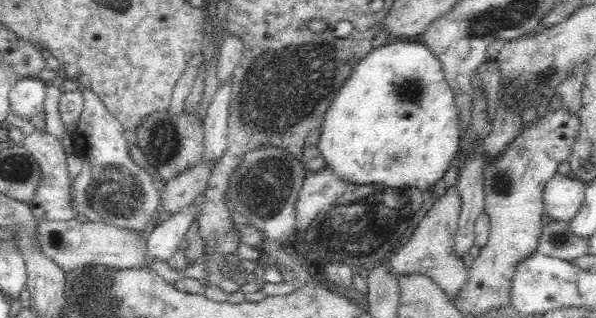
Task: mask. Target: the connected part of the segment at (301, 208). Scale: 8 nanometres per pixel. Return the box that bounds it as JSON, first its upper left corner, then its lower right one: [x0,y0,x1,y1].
[295,165,350,230]

